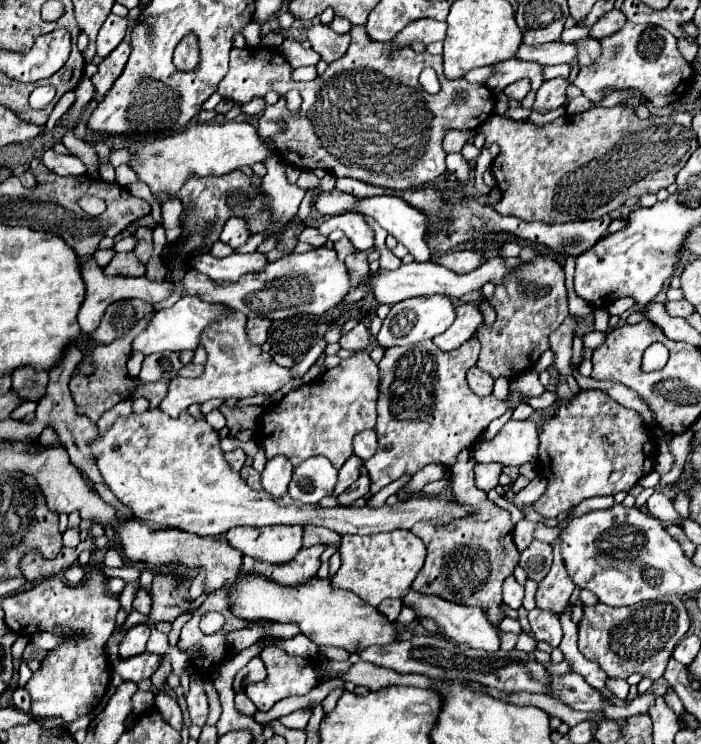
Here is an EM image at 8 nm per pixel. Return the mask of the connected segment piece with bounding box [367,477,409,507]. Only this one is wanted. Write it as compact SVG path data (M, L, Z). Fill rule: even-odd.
M401 477L397 483L391 483L391 487L385 487L381 493L375 493L371 499L367 499L367 507L381 507L389 495L397 493L401 485L405 485L409 481L409 477Z

